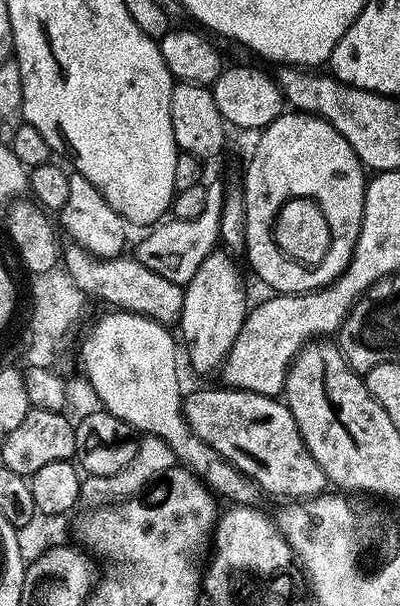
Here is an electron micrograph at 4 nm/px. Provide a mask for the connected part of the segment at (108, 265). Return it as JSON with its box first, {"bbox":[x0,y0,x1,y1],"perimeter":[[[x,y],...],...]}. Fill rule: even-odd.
{"bbox":[62,242,184,326],"perimeter":[[[72,242],[69,245],[69,248],[65,247],[62,252],[62,267],[70,278],[74,278],[85,297],[97,296],[98,299],[110,303],[110,306],[143,312],[165,326],[179,325],[184,305],[184,290],[181,285],[162,278],[162,274],[151,272],[131,255],[128,257],[127,254],[119,254],[111,258],[97,258],[80,243]]]}

